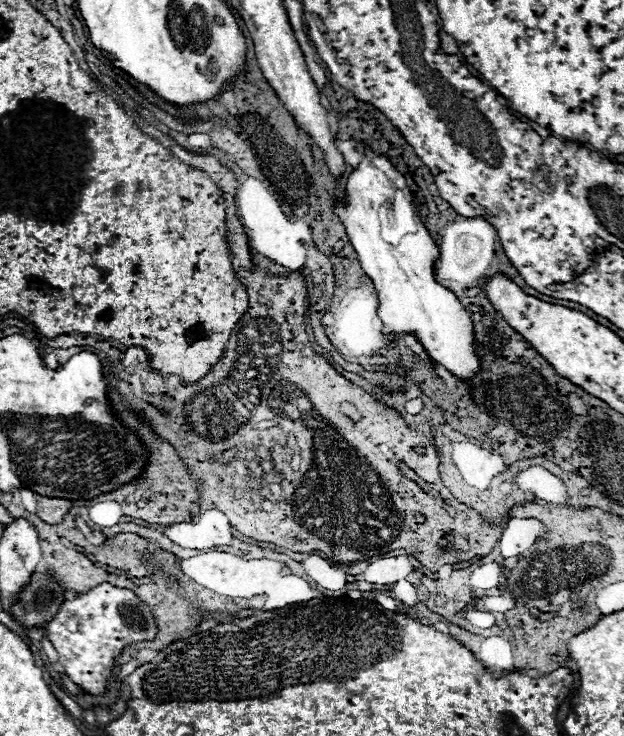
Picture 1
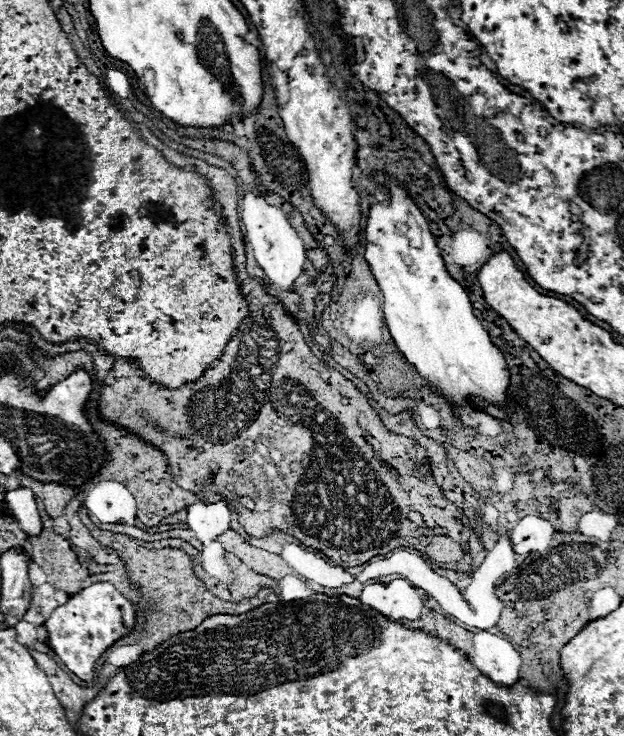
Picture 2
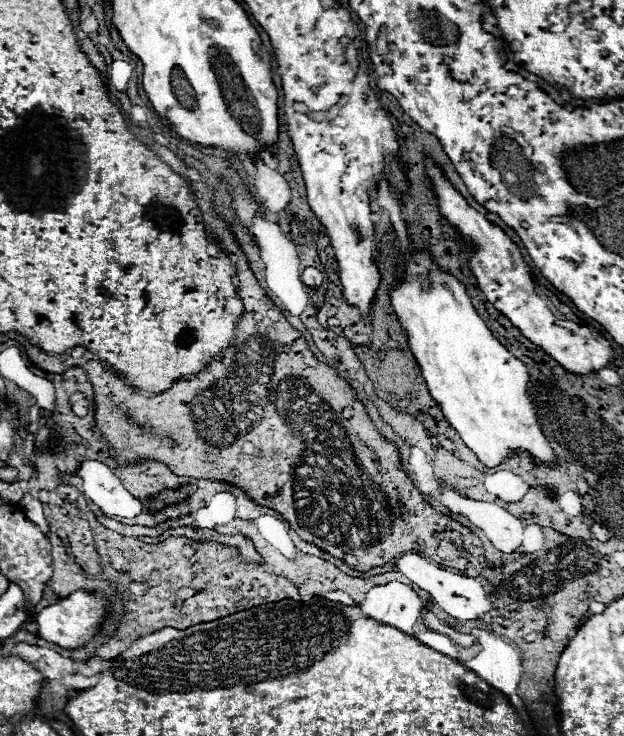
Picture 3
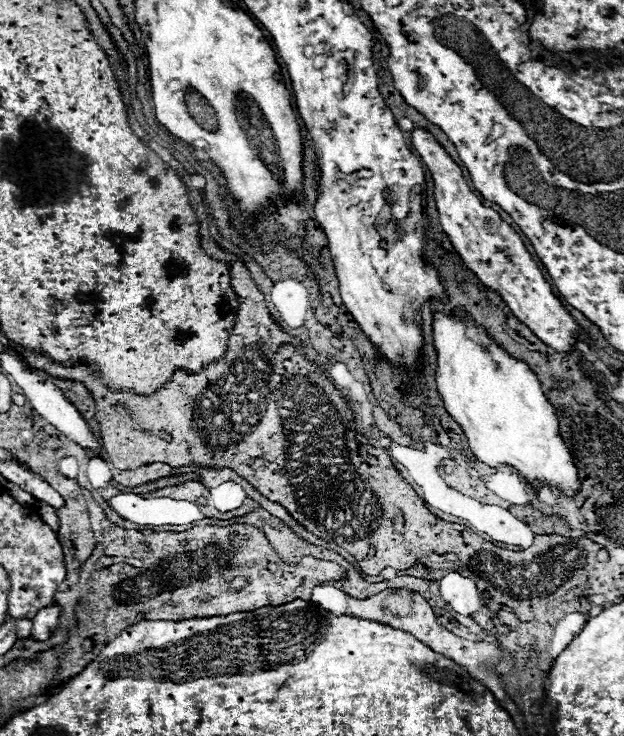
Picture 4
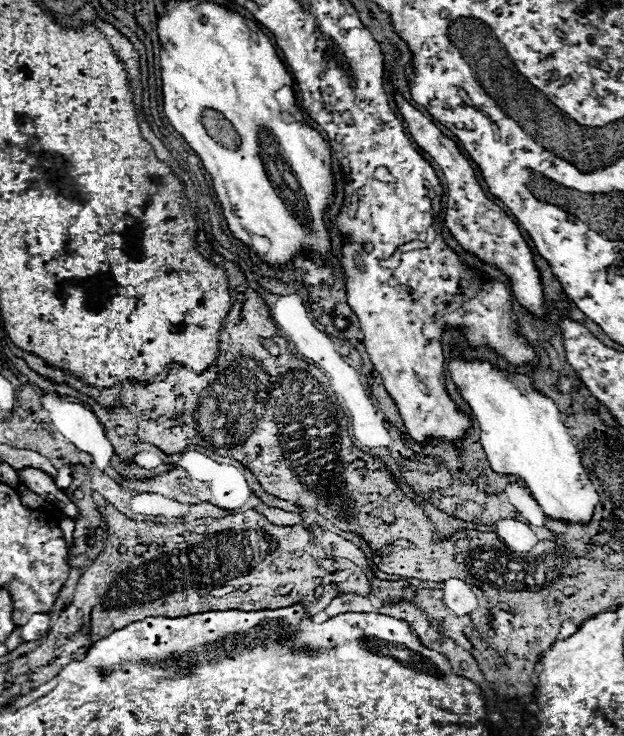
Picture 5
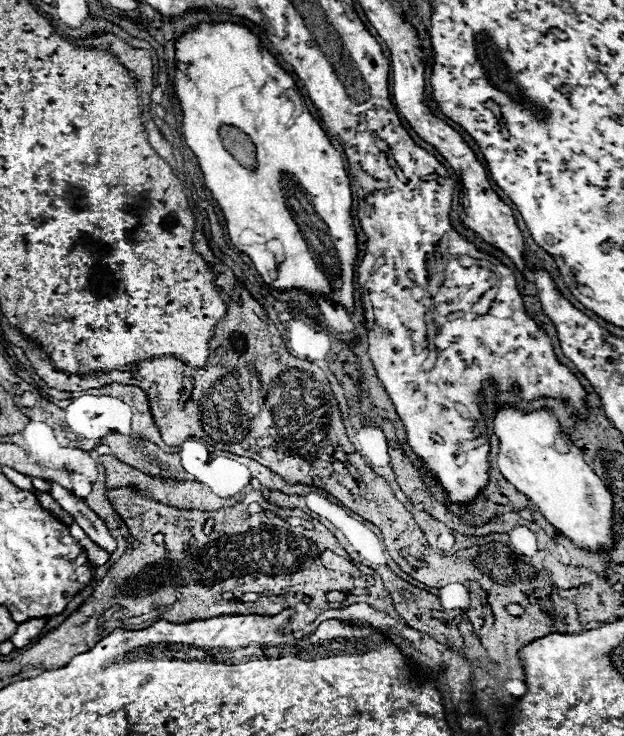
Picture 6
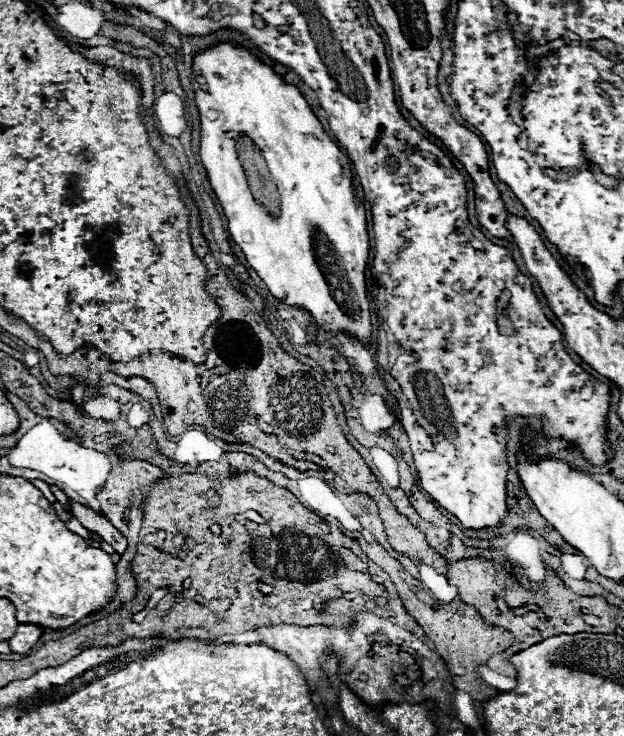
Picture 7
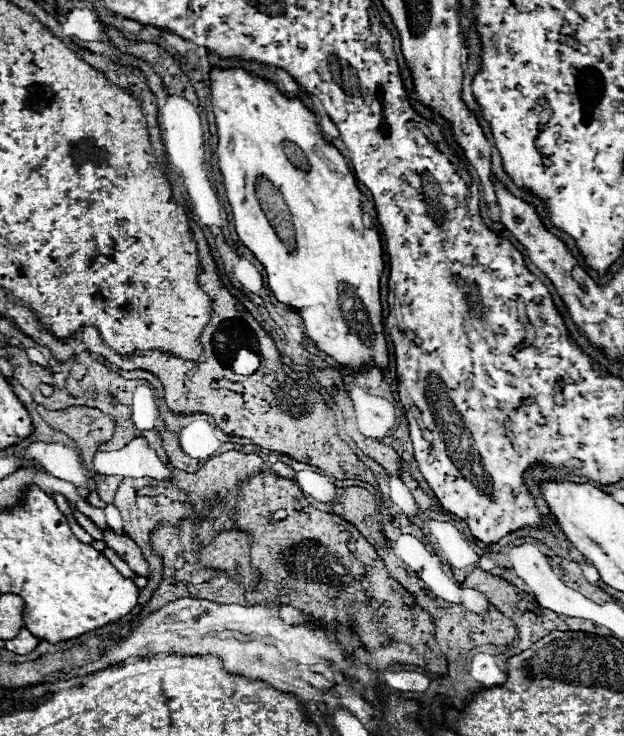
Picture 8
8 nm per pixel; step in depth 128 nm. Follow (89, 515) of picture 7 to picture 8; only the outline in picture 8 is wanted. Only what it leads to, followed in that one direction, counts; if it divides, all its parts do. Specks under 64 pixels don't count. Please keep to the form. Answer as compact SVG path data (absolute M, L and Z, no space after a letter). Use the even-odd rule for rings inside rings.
M102 530L104 542L108 548L112 548L128 566L138 574L138 576L148 576L148 564L140 552L140 548L126 536L126 534L116 534L112 530Z

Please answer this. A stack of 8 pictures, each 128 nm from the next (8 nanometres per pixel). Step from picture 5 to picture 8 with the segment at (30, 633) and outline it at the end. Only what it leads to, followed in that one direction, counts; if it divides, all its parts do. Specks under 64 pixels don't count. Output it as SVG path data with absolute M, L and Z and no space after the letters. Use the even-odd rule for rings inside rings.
M20 628L18 636L12 640L6 640L6 650L14 652L14 654L30 654L36 646L38 646L40 638L30 634L26 628Z

